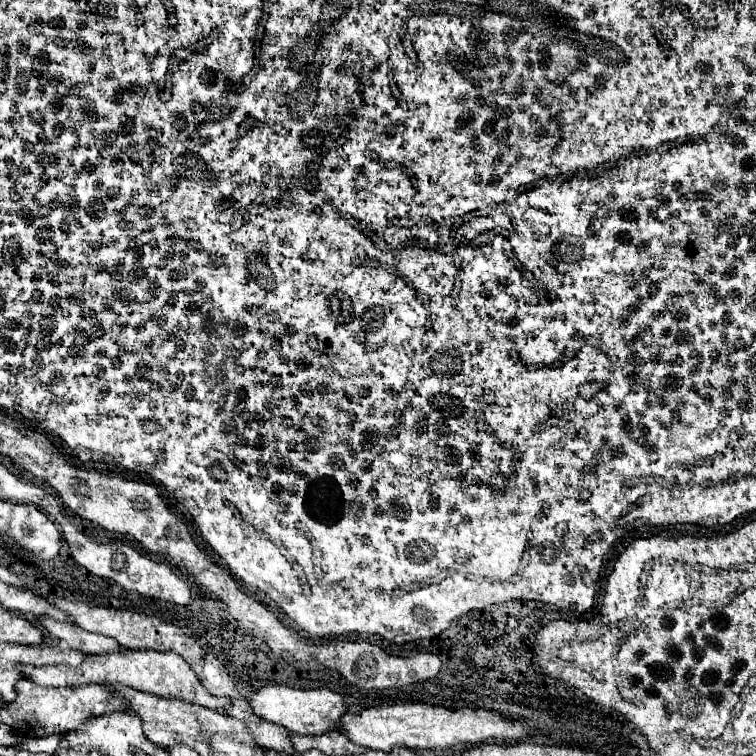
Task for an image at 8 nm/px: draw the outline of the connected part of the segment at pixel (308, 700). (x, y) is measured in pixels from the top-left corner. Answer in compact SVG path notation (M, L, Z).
M264 686L250 698L252 710L274 724L288 728L292 734L300 736L320 736L324 732L332 732L340 728L340 716L348 712L348 706L340 694L330 688L316 688L316 690L298 690L286 686Z

